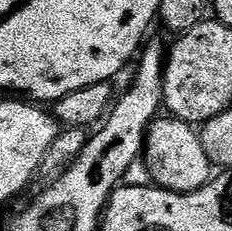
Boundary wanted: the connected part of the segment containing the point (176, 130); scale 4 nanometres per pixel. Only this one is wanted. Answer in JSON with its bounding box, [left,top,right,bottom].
[144,116,214,194]

